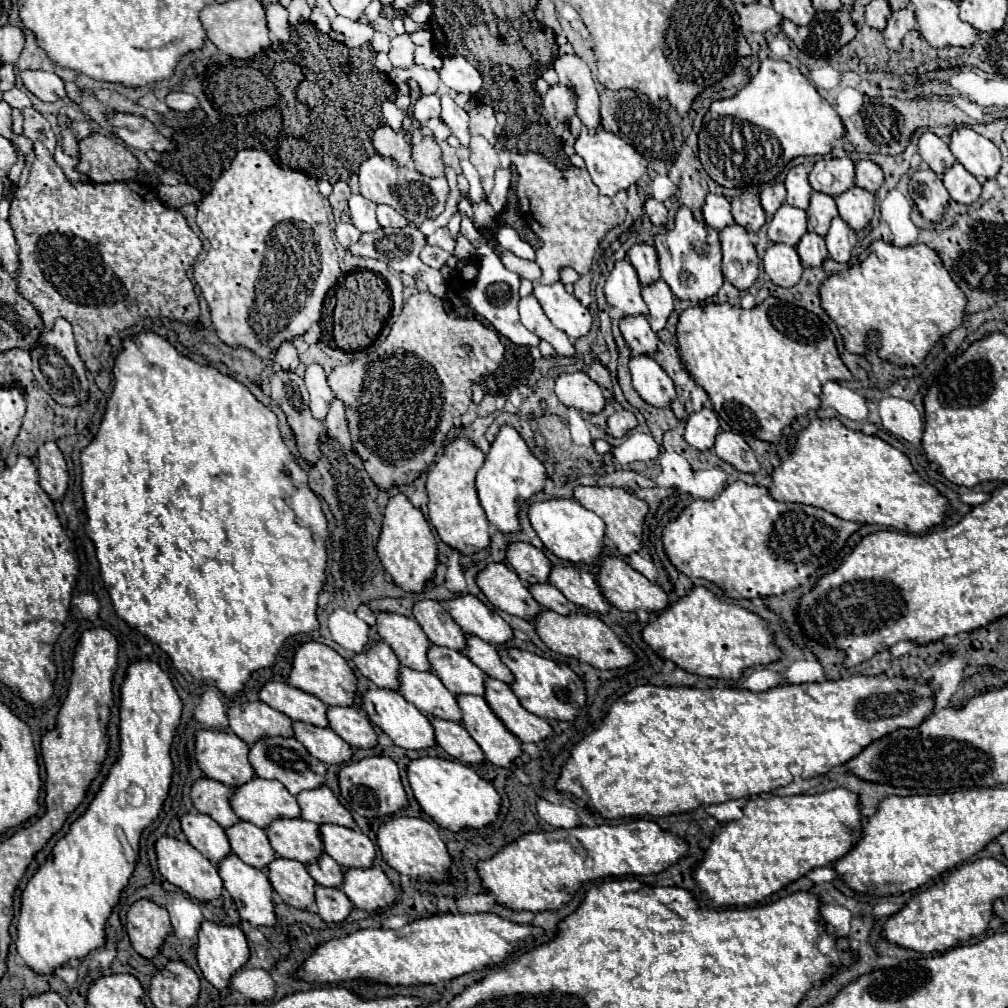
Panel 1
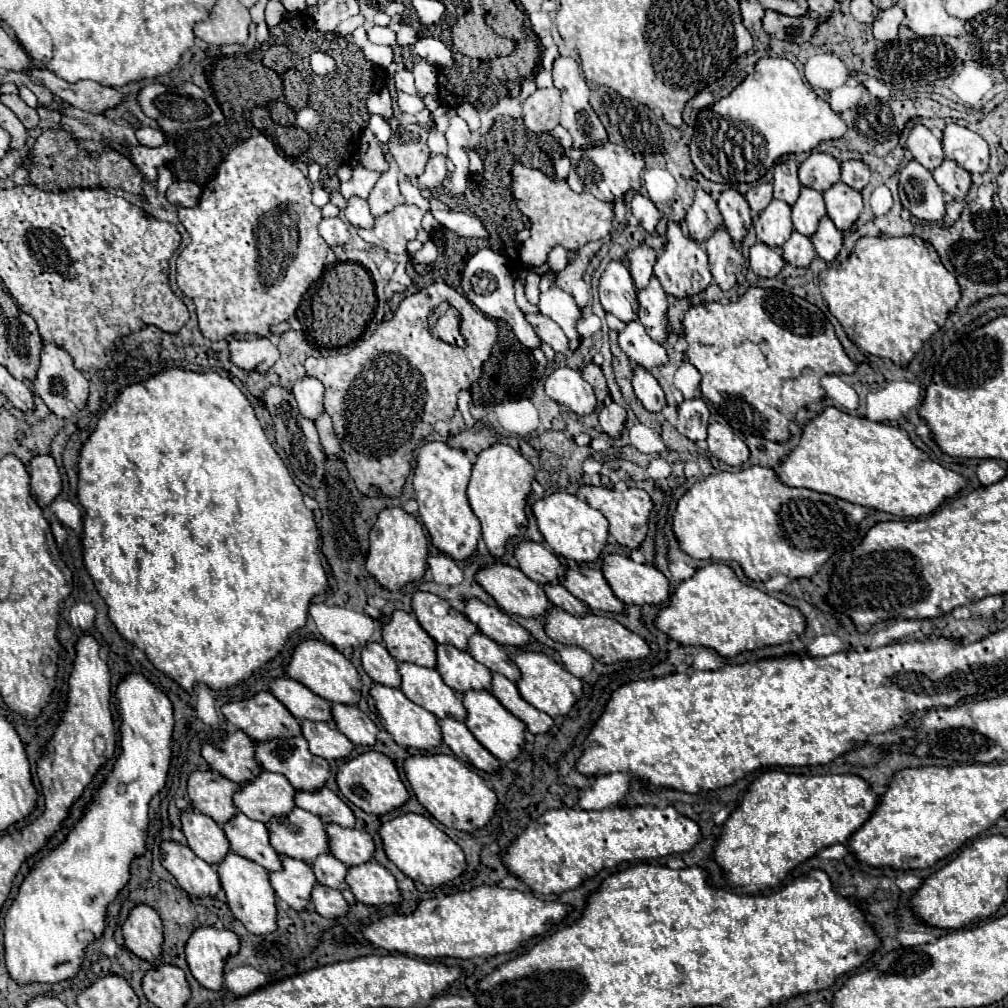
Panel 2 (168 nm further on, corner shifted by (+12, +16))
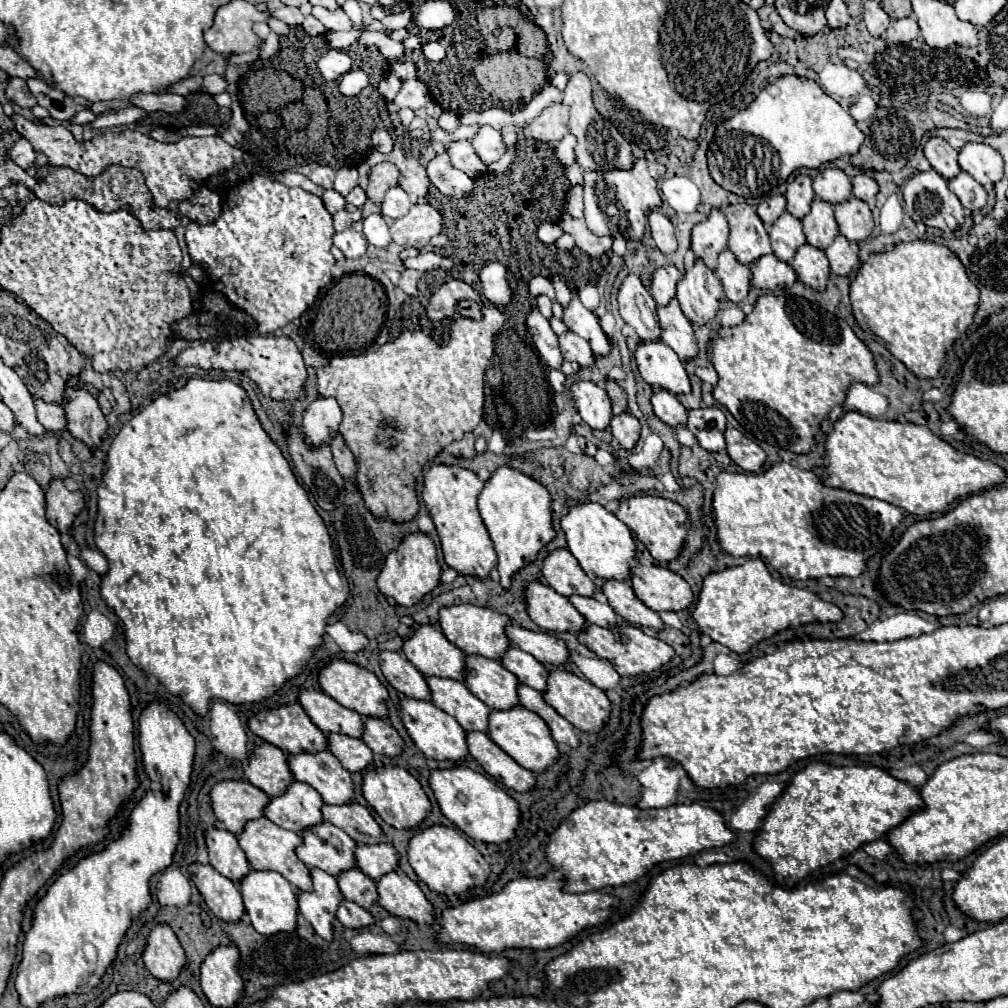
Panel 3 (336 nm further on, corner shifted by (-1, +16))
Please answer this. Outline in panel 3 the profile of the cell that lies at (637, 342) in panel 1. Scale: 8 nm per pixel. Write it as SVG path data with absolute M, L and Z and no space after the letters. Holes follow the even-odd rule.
M642 342L636 350L636 364L646 384L660 386L670 394L690 394L690 380L684 364L664 342Z

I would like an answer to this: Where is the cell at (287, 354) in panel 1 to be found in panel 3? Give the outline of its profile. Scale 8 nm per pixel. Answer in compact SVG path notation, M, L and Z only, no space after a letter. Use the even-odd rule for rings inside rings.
M242 336L234 340L224 340L220 344L204 342L200 346L190 346L182 350L176 358L172 358L176 366L198 366L202 370L234 370L248 376L252 382L258 384L260 392L272 400L302 400L304 398L304 384L308 380L308 372L302 360L300 350L288 336Z

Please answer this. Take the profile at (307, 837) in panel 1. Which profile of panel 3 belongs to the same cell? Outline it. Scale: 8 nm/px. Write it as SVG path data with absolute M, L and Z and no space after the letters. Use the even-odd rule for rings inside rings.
M330 822L304 830L302 838L304 844L296 850L296 854L308 868L320 868L332 876L358 868L354 856L356 842Z

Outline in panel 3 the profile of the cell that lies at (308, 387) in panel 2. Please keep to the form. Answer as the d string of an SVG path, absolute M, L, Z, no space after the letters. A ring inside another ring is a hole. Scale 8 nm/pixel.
M332 398L314 400L304 412L302 420L302 436L310 448L318 448L322 444L330 444L338 434L338 426L342 422L342 410Z

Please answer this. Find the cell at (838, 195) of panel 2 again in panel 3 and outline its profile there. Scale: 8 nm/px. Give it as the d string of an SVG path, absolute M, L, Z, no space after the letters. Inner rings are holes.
M850 198L844 204L836 204L836 222L840 234L852 244L864 242L874 230L874 220L868 204L856 198Z

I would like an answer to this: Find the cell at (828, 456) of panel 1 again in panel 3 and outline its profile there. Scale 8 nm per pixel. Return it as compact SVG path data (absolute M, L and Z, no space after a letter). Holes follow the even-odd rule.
M846 412L834 424L834 432L828 434L826 440L826 458L828 466L824 466L820 474L824 484L890 502L918 516L946 512L948 506L954 504L956 500L986 490L990 486L1002 484L1006 480L1006 472L998 464L952 448L946 440L936 436L928 426L918 426L912 422L898 422L898 420L878 420L864 416L860 412Z

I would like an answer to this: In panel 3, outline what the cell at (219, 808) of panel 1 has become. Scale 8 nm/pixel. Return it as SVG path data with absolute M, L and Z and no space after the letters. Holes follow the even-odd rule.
M224 780L218 782L212 792L212 808L216 818L232 834L240 834L244 824L264 816L264 808L270 804L270 796L250 782Z

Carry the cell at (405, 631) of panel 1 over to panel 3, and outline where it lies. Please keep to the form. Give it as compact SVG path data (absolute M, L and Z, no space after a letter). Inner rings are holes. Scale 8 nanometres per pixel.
M418 626L414 634L404 640L402 652L426 678L440 676L464 680L466 654L458 646L448 642L438 626Z

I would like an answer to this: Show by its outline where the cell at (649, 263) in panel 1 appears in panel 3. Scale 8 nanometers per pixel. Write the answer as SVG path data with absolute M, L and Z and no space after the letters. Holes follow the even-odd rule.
M664 266L654 272L654 280L650 286L650 292L658 306L668 306L670 300L676 296L676 284L680 282L682 274L676 266Z

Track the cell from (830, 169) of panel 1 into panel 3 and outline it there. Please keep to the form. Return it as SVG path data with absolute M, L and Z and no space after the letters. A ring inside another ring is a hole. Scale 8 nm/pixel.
M826 166L818 172L814 178L814 192L820 200L830 202L830 204L840 204L852 198L852 184L850 178L832 166Z

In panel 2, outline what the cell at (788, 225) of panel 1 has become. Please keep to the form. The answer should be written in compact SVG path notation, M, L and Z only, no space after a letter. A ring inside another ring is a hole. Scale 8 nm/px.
M771 200L771 204L759 214L755 222L755 232L757 232L757 240L773 248L781 248L783 242L793 232L791 206L783 200Z

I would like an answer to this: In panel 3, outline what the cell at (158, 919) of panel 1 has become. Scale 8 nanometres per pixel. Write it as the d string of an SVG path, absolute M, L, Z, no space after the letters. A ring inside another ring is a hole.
M158 924L150 936L144 952L144 966L160 982L174 982L186 964L186 954L176 934L166 926Z

